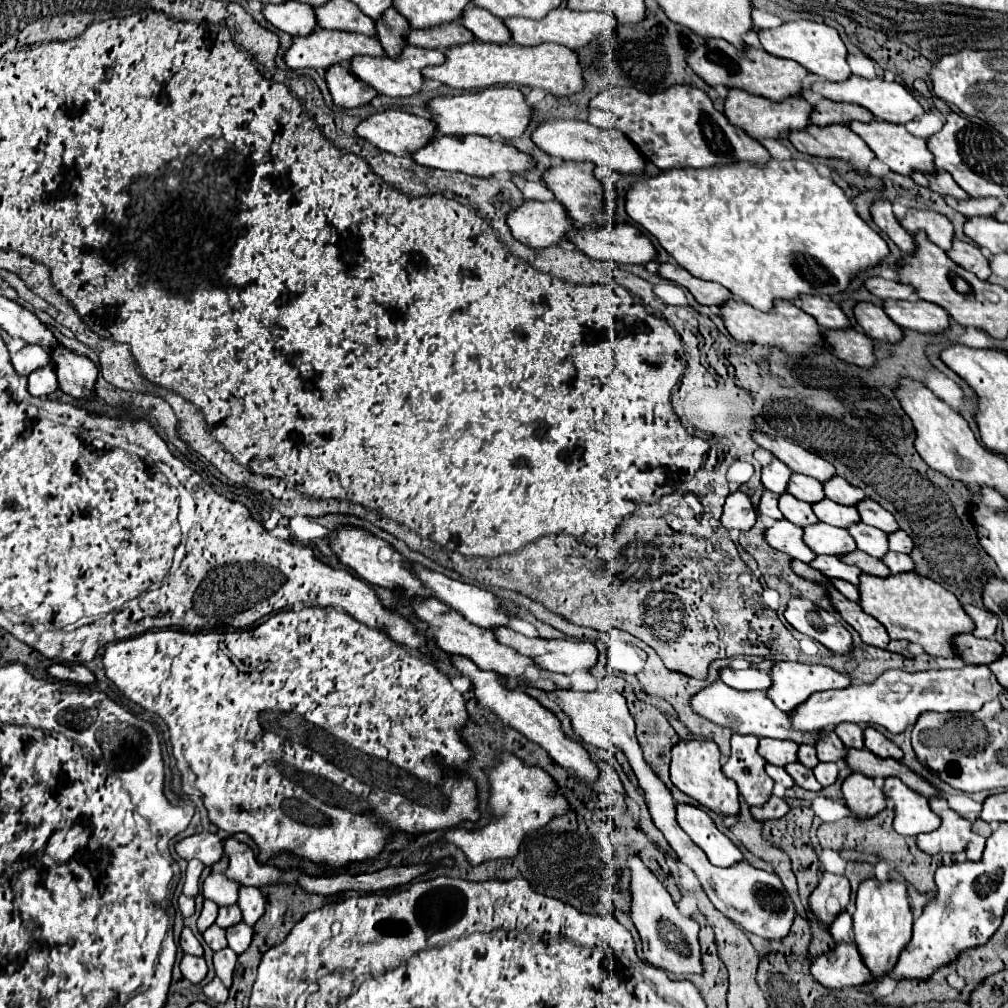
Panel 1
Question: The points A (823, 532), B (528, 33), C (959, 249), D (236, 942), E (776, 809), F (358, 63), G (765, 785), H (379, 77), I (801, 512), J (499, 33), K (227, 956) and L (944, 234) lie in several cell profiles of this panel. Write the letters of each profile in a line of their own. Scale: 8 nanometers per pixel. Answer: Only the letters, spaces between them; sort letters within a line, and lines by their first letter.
A
B
C
D
E
F H
G
I
J
K
L

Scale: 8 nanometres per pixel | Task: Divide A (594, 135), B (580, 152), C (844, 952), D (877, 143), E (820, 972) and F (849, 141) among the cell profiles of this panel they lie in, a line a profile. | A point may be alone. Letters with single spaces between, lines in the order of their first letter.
A B
C E
D
F

